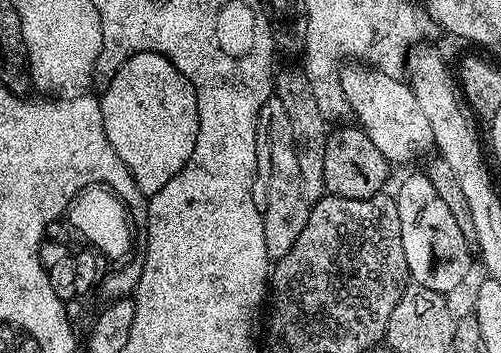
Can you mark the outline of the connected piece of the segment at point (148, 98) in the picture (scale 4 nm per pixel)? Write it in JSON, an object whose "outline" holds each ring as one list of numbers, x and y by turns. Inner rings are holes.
{"outline":[[145,51,120,67,102,95,101,119,109,144,132,173,142,195,155,195,183,168,195,147,199,129,195,87,162,54]]}

